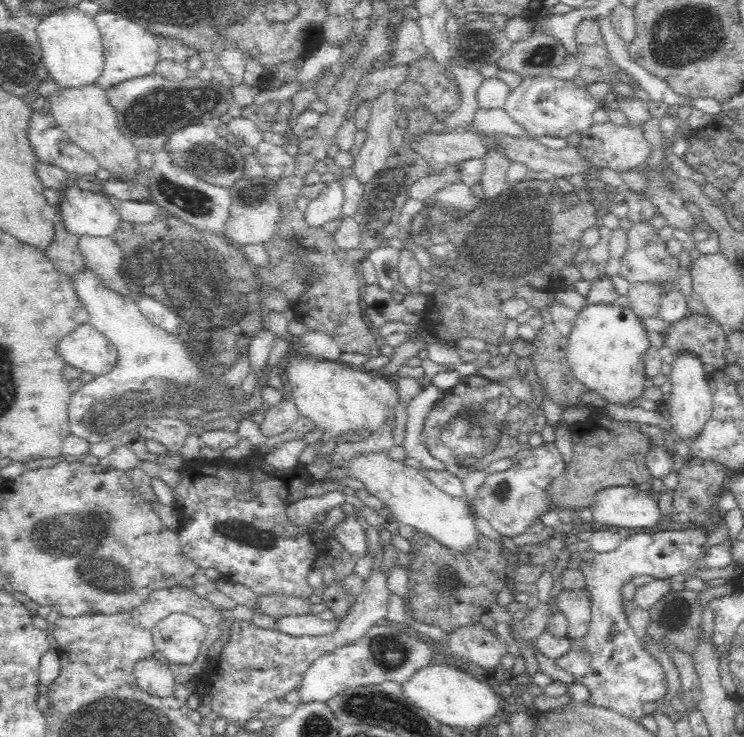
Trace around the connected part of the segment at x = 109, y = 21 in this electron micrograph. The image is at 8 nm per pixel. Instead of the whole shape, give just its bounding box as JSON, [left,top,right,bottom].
[93,11,160,90]

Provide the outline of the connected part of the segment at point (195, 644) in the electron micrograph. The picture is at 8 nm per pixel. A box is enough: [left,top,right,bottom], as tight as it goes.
[152,613,206,665]

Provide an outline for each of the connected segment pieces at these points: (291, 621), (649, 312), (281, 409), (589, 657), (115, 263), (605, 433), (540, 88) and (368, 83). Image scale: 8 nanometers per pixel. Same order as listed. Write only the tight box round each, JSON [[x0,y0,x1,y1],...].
[[276,613,336,637],[626,282,666,319],[259,389,299,437],[555,525,711,721],[76,234,138,300],[546,408,653,512],[503,76,602,139],[344,65,408,120]]

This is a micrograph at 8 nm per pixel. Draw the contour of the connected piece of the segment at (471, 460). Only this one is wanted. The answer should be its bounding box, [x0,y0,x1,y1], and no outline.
[422,374,522,479]

